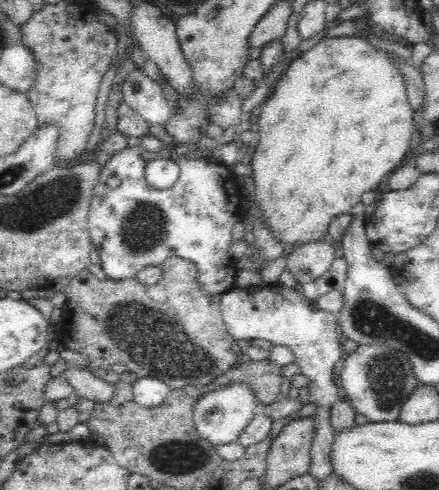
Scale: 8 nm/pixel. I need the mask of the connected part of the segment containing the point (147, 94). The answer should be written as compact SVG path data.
M135 68L121 84L123 100L141 118L153 125L165 126L171 119L170 106L165 100L161 84Z

